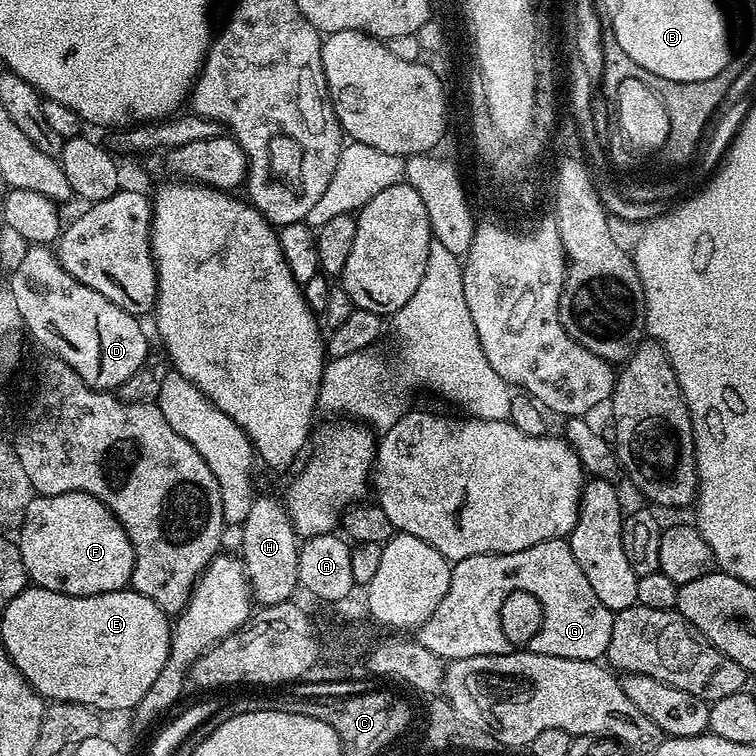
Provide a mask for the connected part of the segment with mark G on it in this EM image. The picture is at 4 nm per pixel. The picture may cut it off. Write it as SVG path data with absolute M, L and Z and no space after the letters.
M567 539L547 540L538 542L538 546L530 546L526 550L517 552L507 552L498 554L478 554L474 558L462 558L452 564L452 577L450 578L450 590L446 590L446 598L438 602L438 610L426 618L426 622L415 629L414 639L430 654L440 657L445 662L461 660L462 658L474 658L475 656L485 656L486 654L510 654L517 650L533 652L534 654L546 654L547 656L557 656L558 658L570 658L571 660L595 660L599 661L605 655L610 646L610 630L612 629L612 617L614 613L602 602L598 602L598 594L590 586L586 574L582 574L582 566L578 566L578 561L574 559L572 548L569 546Z

